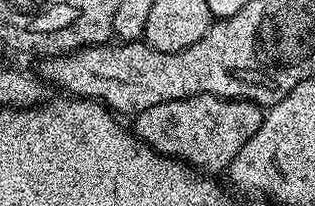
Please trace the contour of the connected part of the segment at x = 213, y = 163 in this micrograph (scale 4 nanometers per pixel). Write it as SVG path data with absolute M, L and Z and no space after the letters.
M192 94L189 98L167 100L147 108L132 119L131 129L141 141L169 158L179 158L194 170L209 176L228 171L231 160L259 132L262 107L243 99L221 98L219 95Z

